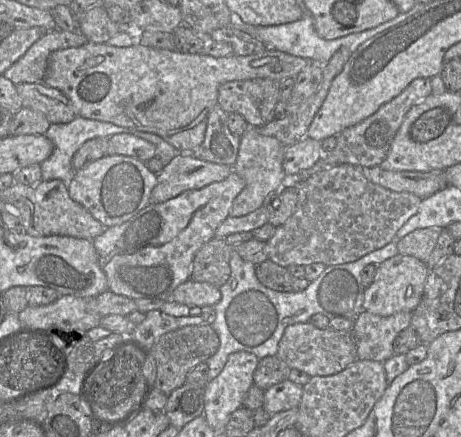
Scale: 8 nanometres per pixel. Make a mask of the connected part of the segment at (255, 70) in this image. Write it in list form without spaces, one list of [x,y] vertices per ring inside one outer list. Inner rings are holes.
[[[87,42],[79,47],[52,52],[43,83],[63,92],[70,100],[77,116],[113,123],[163,138],[178,152],[191,153],[204,139],[211,110],[218,104],[219,87],[230,81],[269,78],[281,81],[295,77],[312,62],[275,49],[265,49],[247,56],[232,54],[213,57],[205,53],[190,54],[177,50],[156,49],[135,42],[129,47],[109,43]]]

